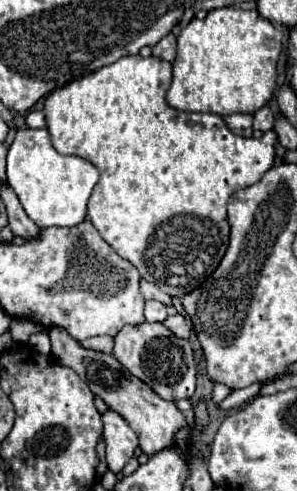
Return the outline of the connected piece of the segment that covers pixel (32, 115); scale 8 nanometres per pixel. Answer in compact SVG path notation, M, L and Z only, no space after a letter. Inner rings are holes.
M33 110L27 114L25 122L29 128L45 128L45 114L41 110Z

